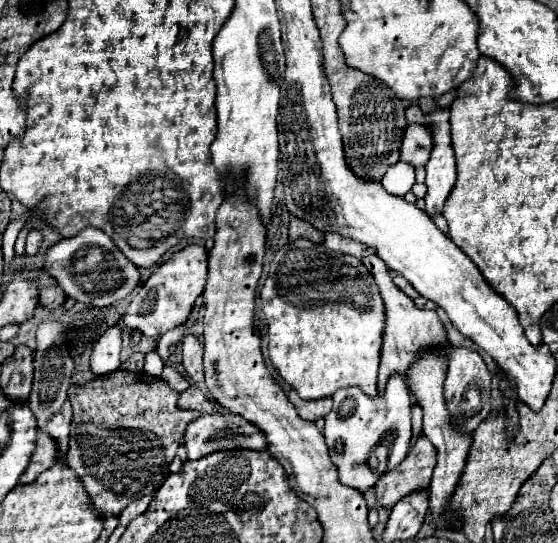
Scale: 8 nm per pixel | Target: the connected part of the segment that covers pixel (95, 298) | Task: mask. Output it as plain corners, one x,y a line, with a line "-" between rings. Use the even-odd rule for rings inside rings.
84,227
78,235
52,245
44,255
44,267
68,297
96,307
108,307
126,299
142,283
140,269
120,253
102,229
96,227

